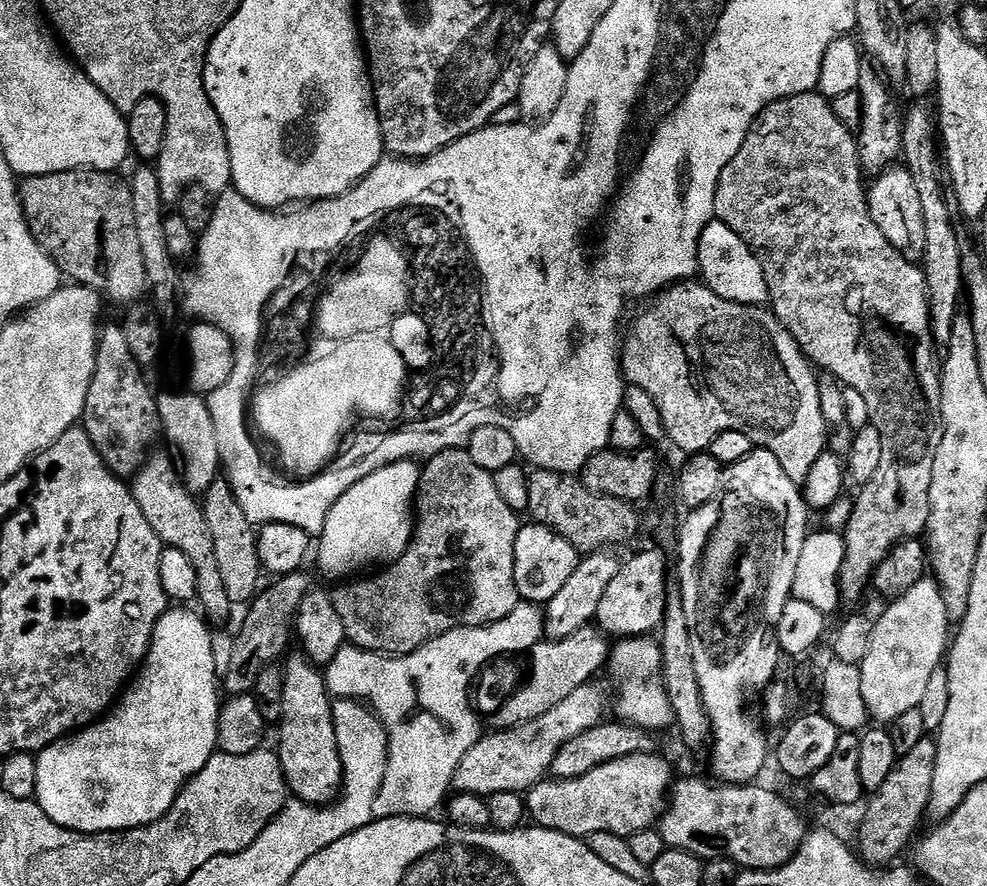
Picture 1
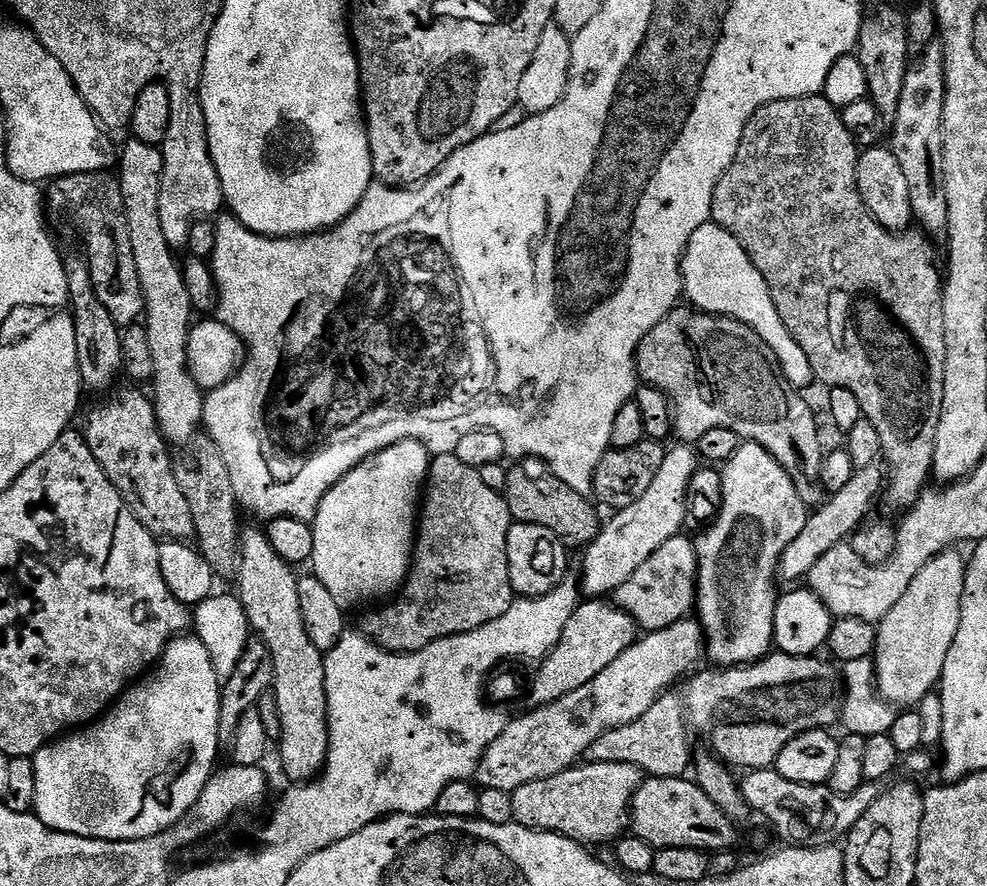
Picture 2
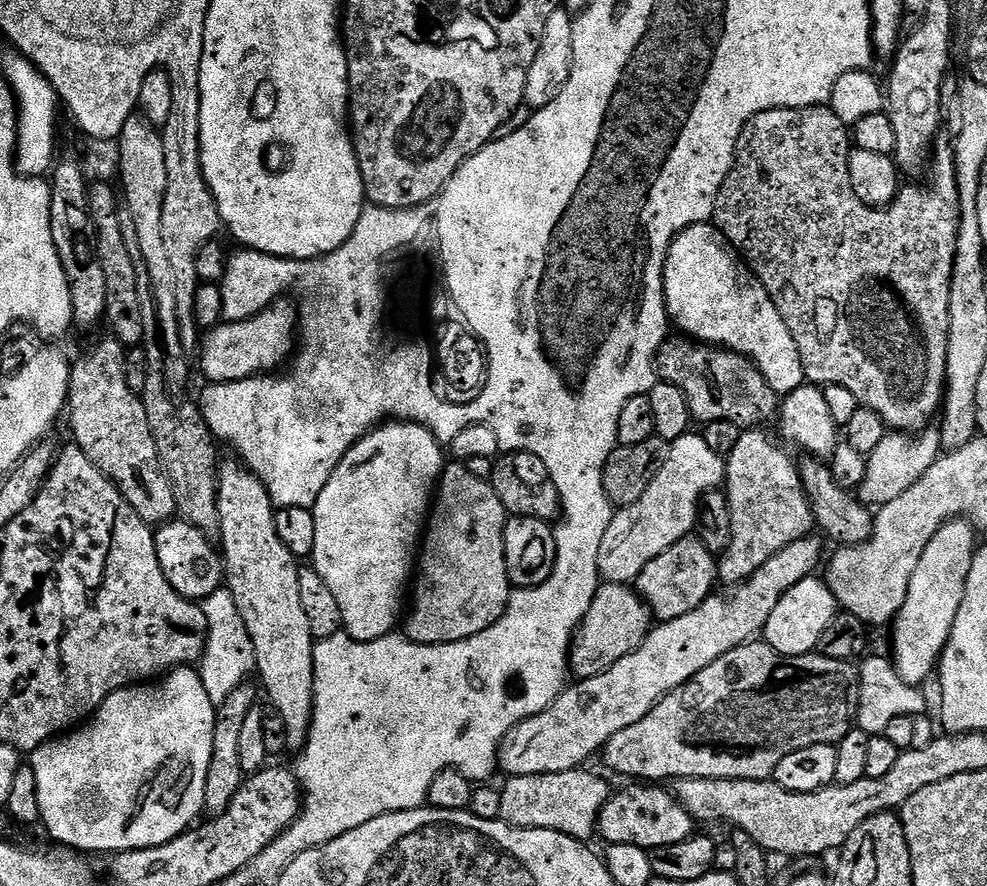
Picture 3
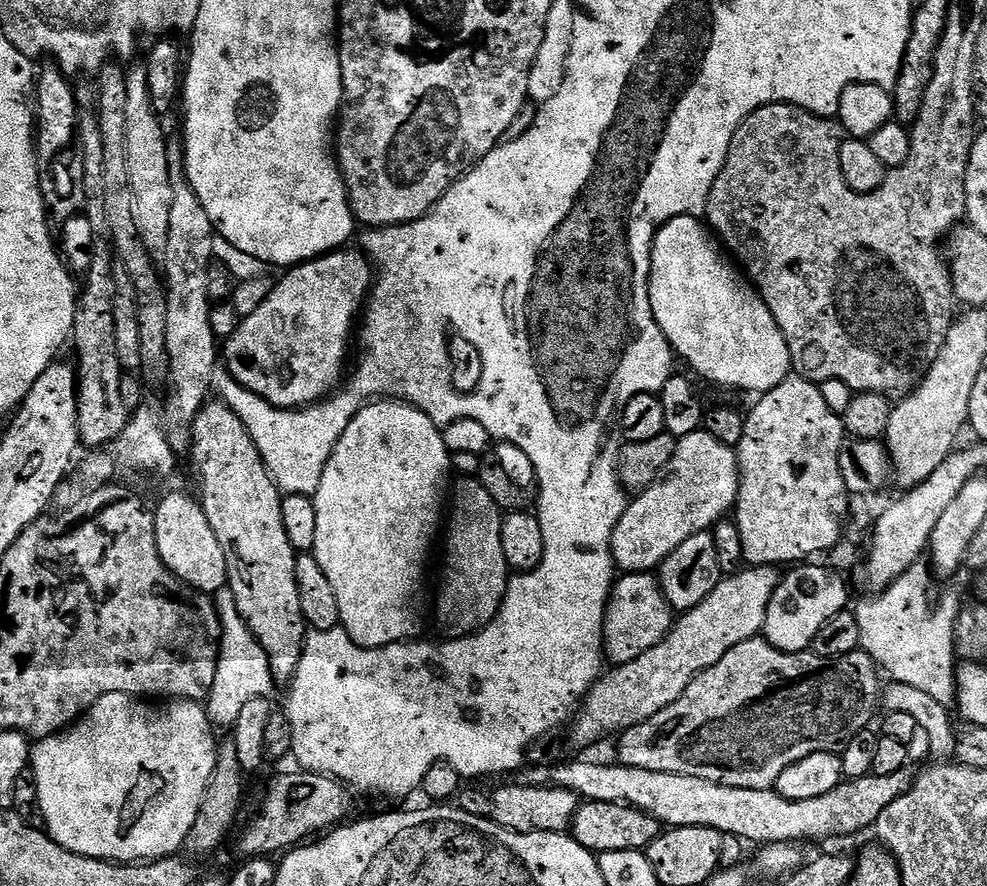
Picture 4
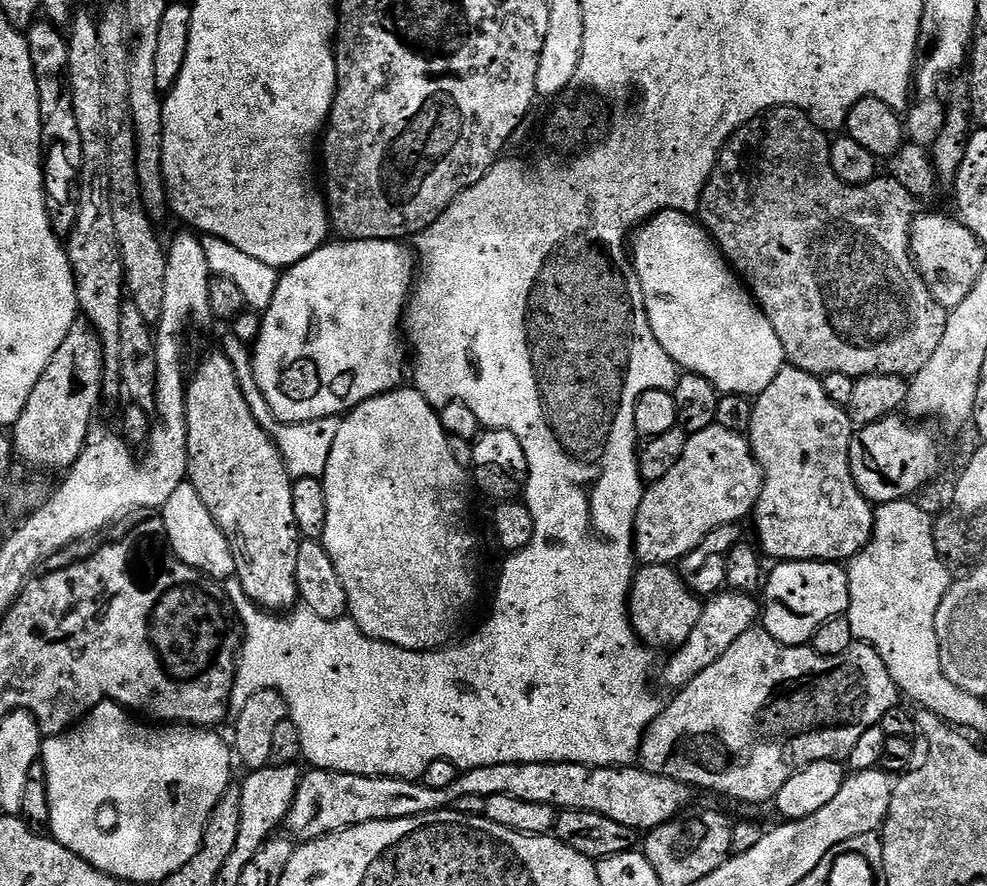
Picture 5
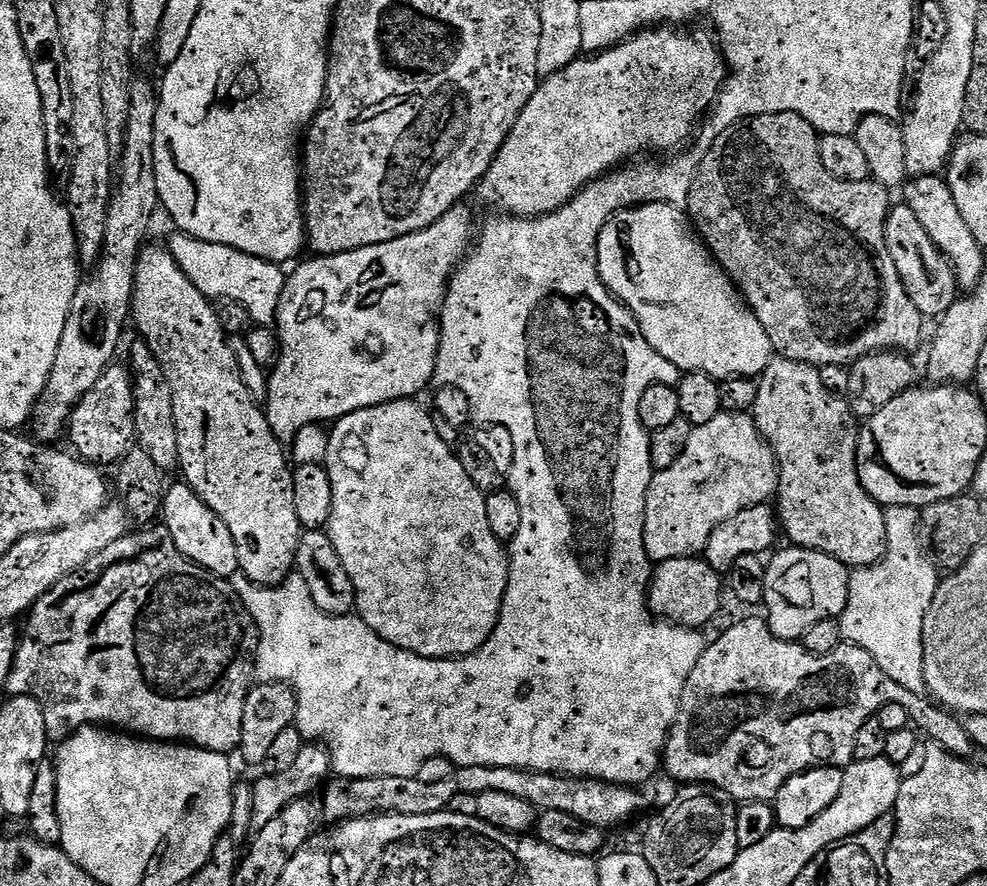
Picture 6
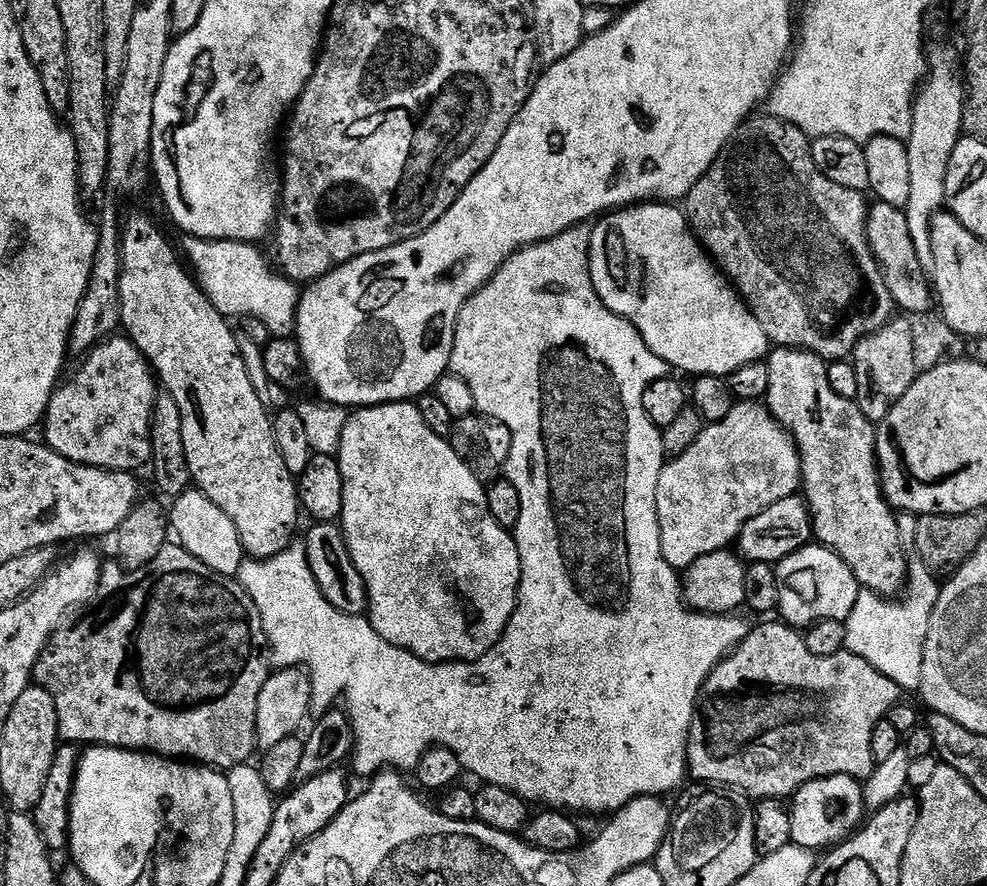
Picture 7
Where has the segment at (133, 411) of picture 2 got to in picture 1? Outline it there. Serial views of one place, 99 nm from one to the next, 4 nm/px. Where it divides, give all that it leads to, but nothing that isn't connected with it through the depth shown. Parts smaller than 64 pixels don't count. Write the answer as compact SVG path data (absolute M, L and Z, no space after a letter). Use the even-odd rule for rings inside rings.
M155 456L141 467L131 481L132 497L136 499L138 510L142 510L142 518L150 522L150 530L158 534L160 543L174 550L182 550L182 554L186 554L186 558L194 562L194 575L198 578L196 595L198 604L204 607L203 615L213 625L224 624L231 618L234 605L230 594L226 594L222 574L218 571L214 538L210 538L210 529L206 527L201 501L185 488L181 473L173 461L172 465L166 457Z

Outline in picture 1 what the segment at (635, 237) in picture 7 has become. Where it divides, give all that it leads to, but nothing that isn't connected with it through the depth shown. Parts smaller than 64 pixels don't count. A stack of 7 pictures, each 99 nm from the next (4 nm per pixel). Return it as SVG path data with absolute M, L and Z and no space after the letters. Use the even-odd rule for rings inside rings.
M713 219L702 230L698 246L698 272L703 283L718 298L746 305L768 304L768 287L762 266L758 266L758 258L754 258L750 246L746 246L746 242L742 242L742 238L738 238L738 234L734 234L734 230L730 230L730 226L726 226L721 220Z

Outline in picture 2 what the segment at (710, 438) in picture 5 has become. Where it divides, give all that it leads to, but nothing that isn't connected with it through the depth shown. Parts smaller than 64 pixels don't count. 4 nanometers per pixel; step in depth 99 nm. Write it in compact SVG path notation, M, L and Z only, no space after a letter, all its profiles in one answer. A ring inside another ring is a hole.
M669 447L665 451L662 467L658 469L658 475L654 477L654 483L650 486L650 490L646 490L646 494L642 494L642 498L638 498L638 502L634 502L634 506L619 509L613 515L616 517L609 524L607 521L596 535L596 539L583 549L584 584L582 580L582 592L585 597L604 598L609 594L614 594L618 590L618 586L622 586L622 582L628 581L630 574L634 574L634 570L638 570L638 566L642 566L642 562L646 562L646 558L650 558L650 554L654 554L654 550L658 550L658 546L663 546L664 543L670 542L670 538L681 535L683 528L680 527L688 520L686 494L690 486L690 478L696 476L698 456L691 447L678 447L680 448Z

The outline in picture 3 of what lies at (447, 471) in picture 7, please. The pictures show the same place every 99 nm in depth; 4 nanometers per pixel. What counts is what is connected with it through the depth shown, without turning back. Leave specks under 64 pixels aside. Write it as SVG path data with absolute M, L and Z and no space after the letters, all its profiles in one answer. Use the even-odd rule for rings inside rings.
M381 423L340 459L330 482L326 482L322 494L318 494L318 502L311 508L314 514L311 567L334 593L342 610L343 631L358 642L380 640L395 629L392 627L396 623L396 627L401 623L414 576L418 545L434 500L434 489L446 467L444 452L432 431L421 424Z

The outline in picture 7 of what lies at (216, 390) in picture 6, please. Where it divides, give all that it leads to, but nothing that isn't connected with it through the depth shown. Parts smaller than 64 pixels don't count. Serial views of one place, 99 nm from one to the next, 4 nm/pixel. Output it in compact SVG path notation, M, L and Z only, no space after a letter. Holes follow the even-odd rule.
M132 216L129 220L127 217L123 221L120 253L122 254L122 262L120 263L120 322L128 339L133 340L141 354L148 359L163 391L168 392L174 398L174 402L178 402L178 414L182 414L182 446L186 446L186 462L192 475L193 485L202 494L206 494L206 498L210 498L210 502L214 502L214 506L218 506L222 510L226 510L226 514L230 514L230 518L238 530L238 538L242 538L242 546L251 559L265 560L282 550L286 550L289 544L293 543L295 536L292 535L296 532L296 523L299 522L300 516L302 517L300 495L296 492L297 477L292 476L290 470L286 470L286 462L282 458L274 438L273 417L270 415L266 403L258 398L258 393L254 390L253 383L250 382L242 354L239 353L238 343L235 342L233 325L222 313L214 310L214 306L206 298L206 294L186 267L185 261L178 255L177 249L175 252L168 245L167 238L160 233L159 226L150 217Z

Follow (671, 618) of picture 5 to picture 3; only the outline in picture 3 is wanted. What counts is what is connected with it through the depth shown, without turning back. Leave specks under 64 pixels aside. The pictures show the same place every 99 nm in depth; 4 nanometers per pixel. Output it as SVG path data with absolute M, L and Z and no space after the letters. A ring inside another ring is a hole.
M601 583L599 590L594 594L594 602L590 602L590 610L586 610L586 618L582 620L579 630L572 637L570 668L575 679L594 678L610 670L614 662L638 650L638 646L642 646L653 627L652 611L637 596L635 587L627 584Z

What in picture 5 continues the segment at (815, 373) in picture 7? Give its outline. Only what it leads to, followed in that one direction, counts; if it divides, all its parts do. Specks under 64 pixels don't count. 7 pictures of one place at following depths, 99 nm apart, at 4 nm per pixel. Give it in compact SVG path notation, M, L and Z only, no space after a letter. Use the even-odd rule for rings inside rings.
M785 366L780 371L778 378L766 386L760 395L755 397L752 405L752 421L747 430L748 444L752 448L754 458L758 466L764 471L764 485L760 491L760 497L756 503L754 521L756 520L756 536L758 548L765 557L768 556L772 562L783 562L785 560L827 560L829 562L847 562L855 558L861 550L872 540L872 513L873 505L860 493L858 486L852 477L850 470L850 442L854 425L852 419L848 416L847 411L841 405L831 400L824 389L823 379L819 376L811 376L806 370Z

